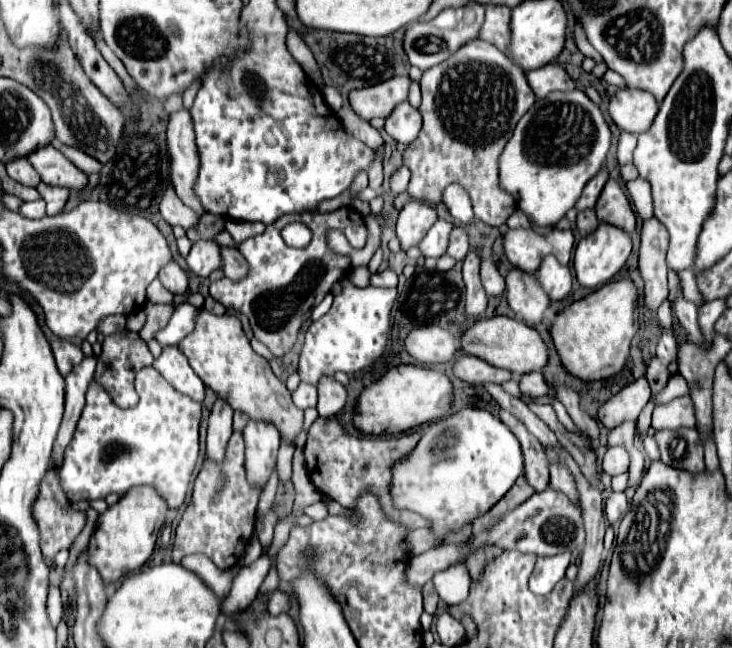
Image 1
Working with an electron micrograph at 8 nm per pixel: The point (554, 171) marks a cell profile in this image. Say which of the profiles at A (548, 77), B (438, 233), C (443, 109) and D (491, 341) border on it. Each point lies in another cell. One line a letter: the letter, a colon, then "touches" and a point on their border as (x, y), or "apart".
A: touches (556, 90)
B: apart
C: touches (502, 151)
D: apart

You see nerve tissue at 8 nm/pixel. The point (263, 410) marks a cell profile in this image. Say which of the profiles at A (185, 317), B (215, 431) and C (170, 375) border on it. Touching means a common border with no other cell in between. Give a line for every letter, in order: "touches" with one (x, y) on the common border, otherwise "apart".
A: touches (192, 329)
B: touches (227, 402)
C: touches (191, 366)

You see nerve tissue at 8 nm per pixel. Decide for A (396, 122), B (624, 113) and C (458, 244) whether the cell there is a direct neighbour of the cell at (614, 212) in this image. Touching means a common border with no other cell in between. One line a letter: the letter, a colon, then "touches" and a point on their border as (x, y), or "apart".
A: apart
B: apart
C: apart

